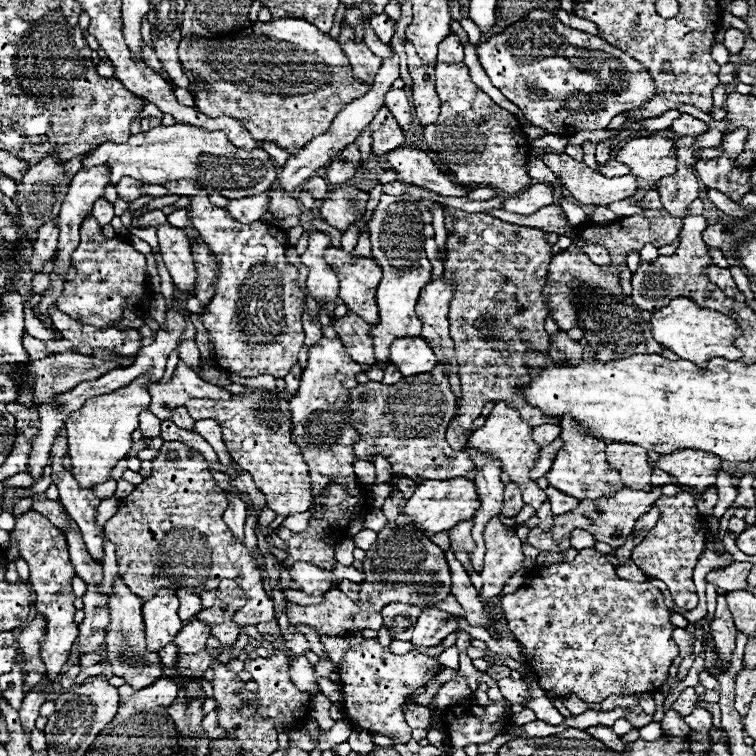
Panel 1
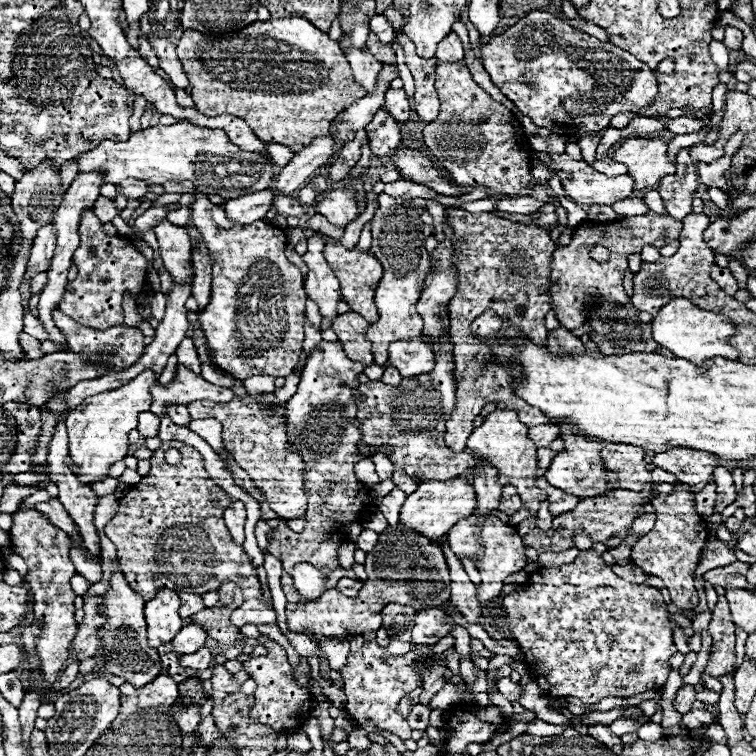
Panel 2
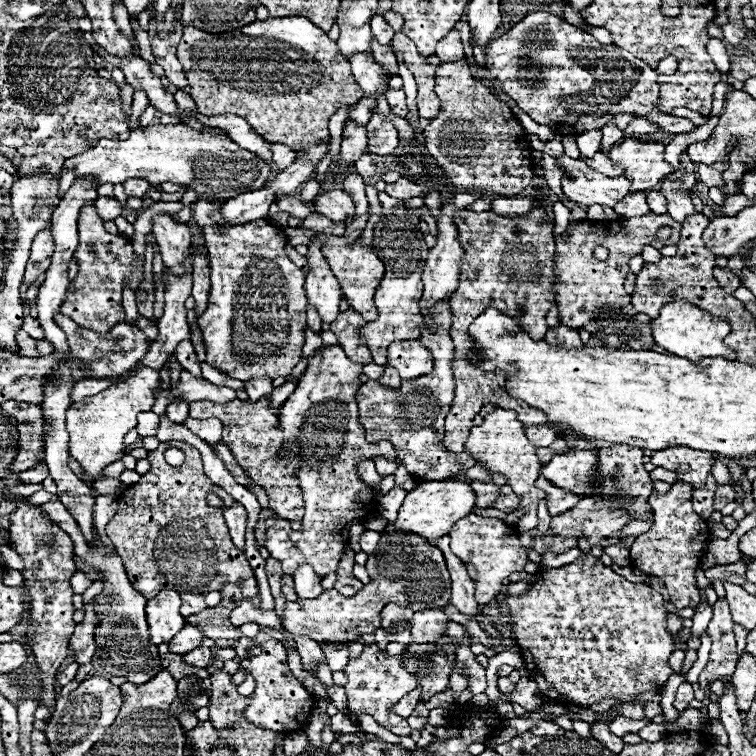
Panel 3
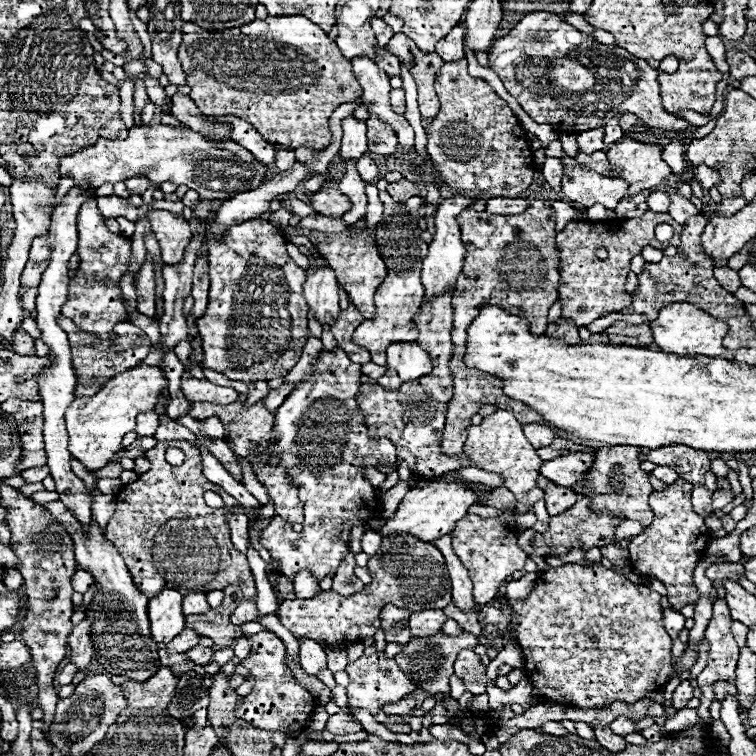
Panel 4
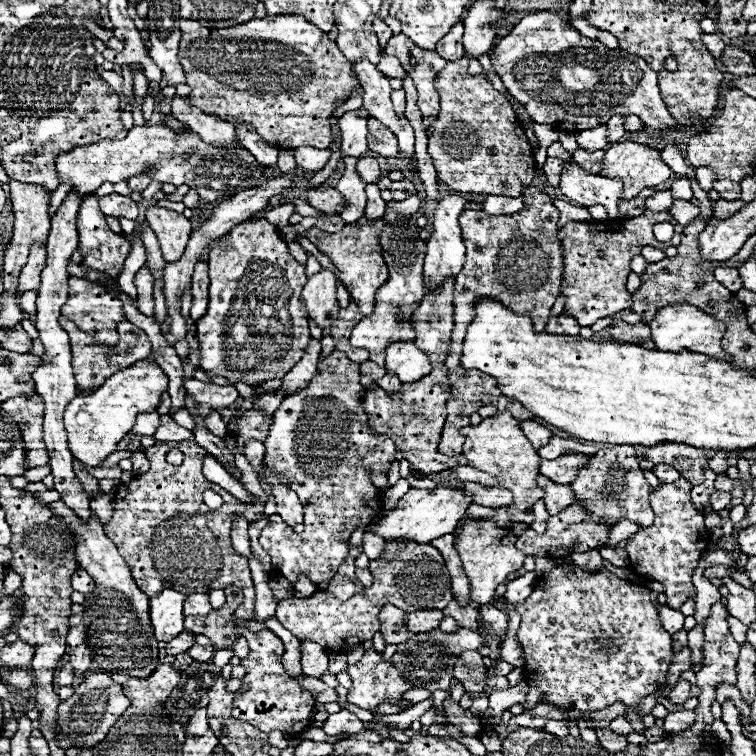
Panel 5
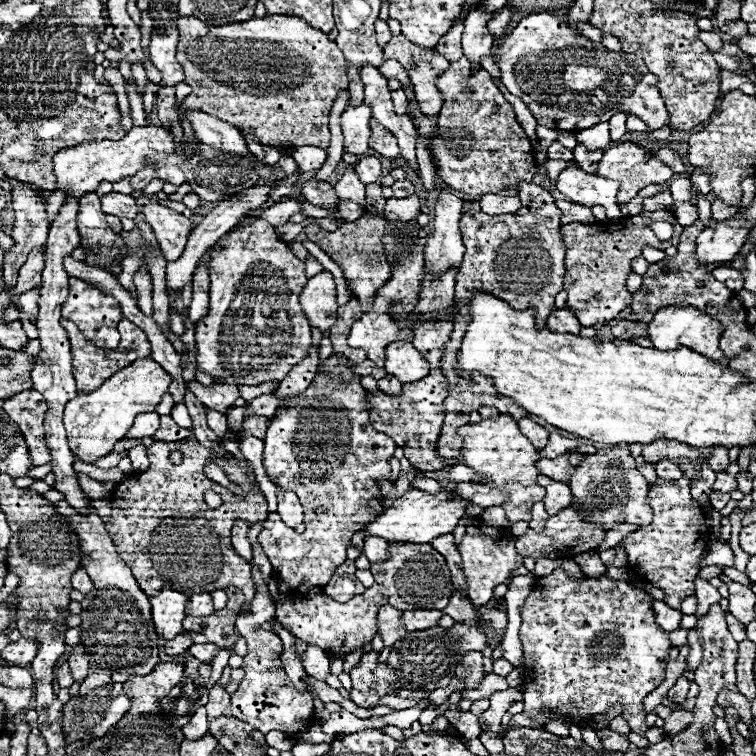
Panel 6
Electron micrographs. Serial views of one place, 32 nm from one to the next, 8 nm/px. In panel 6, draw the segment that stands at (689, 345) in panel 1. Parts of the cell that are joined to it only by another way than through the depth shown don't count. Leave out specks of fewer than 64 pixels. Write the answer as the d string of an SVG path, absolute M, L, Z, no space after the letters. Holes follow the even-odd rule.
M680 306L660 308L654 314L652 322L648 324L648 340L654 344L654 348L672 350L672 348L678 348L678 346L688 346L690 350L694 350L698 354L704 354L706 358L710 358L710 360L714 360L718 364L726 364L728 358L718 348L720 336L722 336L720 322L706 316L704 312L700 312L700 310L692 308L692 306L686 306L686 308L680 308Z

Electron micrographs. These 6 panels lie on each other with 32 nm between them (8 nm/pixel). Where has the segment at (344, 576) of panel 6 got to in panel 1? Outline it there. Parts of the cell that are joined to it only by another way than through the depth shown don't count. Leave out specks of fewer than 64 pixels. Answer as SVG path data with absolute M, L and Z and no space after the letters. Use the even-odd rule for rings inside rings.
M346 538L346 540L342 540L340 542L340 548L336 548L336 560L340 562L340 564L344 564L344 566L350 566L352 562L354 562L354 558L352 558L352 550L354 550L356 546L354 546L354 542L350 540L350 538ZM340 580L336 588L338 588L338 590L342 590L346 596L350 596L352 600L356 600L356 598L358 598L358 592L360 592L360 584L350 582L350 580Z

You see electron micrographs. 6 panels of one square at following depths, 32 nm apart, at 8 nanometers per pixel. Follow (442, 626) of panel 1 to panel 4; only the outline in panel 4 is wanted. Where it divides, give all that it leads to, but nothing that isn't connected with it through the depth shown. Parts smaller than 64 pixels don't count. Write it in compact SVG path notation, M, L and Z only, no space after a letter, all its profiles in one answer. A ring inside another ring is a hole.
M422 610L422 612L412 612L408 618L408 626L412 636L432 636L440 632L446 616L442 610Z

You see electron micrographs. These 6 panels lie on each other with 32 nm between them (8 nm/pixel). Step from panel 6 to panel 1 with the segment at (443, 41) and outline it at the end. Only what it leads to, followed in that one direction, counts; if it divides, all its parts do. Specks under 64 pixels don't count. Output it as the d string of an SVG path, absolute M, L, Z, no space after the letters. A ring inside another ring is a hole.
M450 34L446 36L440 44L438 44L438 62L444 62L444 64L456 64L456 62L462 62L464 60L464 48L462 48L462 42L456 34Z

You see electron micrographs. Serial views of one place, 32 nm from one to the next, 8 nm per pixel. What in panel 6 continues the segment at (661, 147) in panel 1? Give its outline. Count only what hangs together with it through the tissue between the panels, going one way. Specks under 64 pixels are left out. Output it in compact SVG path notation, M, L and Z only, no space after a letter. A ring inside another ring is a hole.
M620 142L604 152L596 176L620 182L616 204L630 202L648 184L668 182L672 178L674 172L666 164L648 156L648 150L632 142Z

